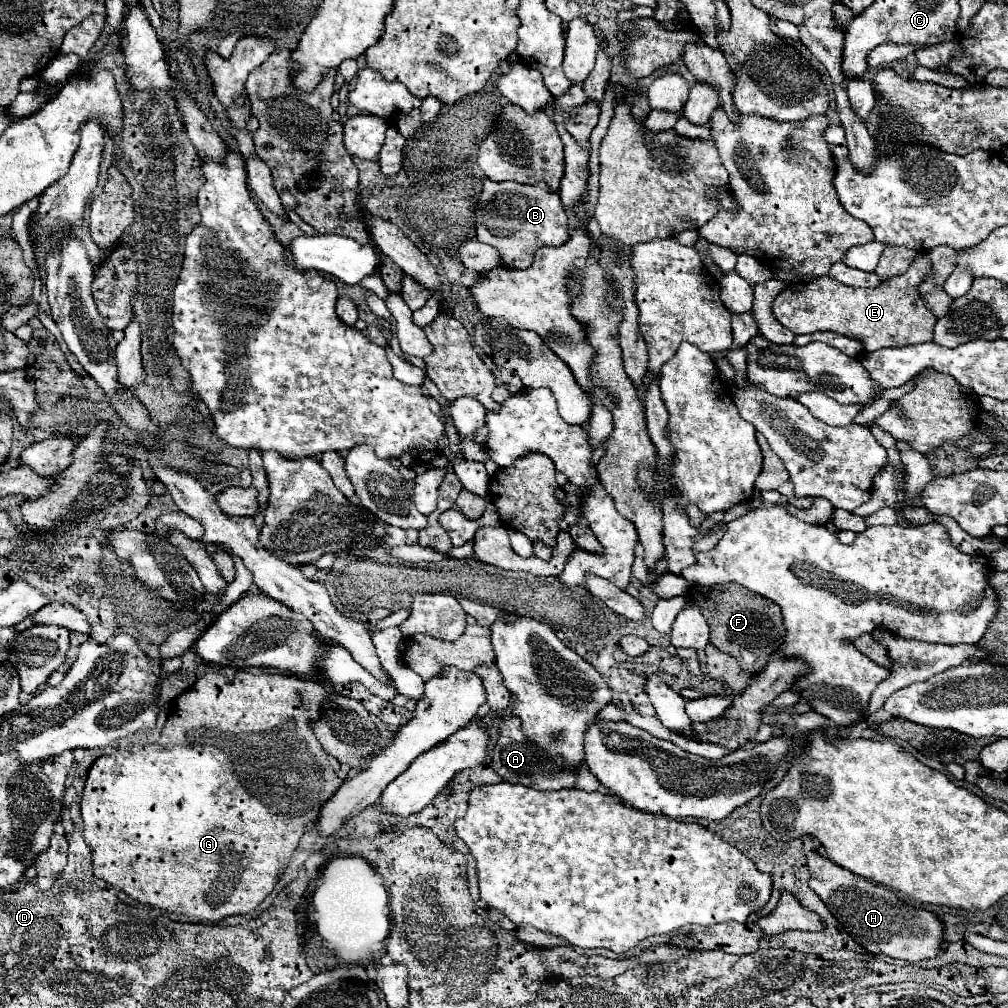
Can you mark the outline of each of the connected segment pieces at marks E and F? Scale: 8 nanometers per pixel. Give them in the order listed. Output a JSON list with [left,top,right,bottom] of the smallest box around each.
[[772,254,936,352],[690,584,786,674]]

